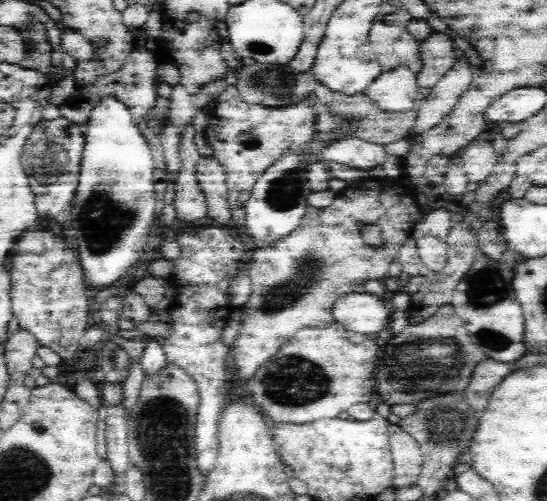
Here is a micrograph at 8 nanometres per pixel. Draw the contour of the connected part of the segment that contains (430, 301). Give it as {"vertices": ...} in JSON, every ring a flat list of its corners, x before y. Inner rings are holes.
{"vertices":[[458,222,452,224,452,230,446,238,448,242,448,258,446,258,446,266,440,272,428,272,426,276,414,276,408,282,408,296,412,298,412,304,408,308,408,324,410,328,414,324,424,324,424,320,436,316,436,312,444,306,452,306,454,300,454,290,458,286,458,282,464,278,466,270,472,268,472,260,476,256,476,244,478,244,478,236,474,236,472,232,472,224,466,222]]}

